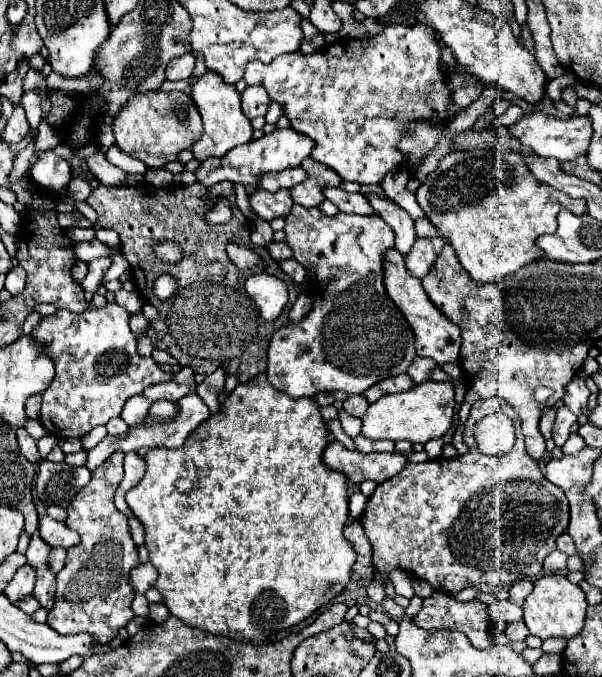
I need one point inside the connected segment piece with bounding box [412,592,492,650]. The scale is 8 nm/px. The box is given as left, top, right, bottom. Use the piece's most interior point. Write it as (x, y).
(440, 610)

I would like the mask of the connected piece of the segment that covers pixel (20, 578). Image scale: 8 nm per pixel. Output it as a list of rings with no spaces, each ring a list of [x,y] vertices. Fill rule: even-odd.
[[[24,564],[22,568],[18,568],[18,572],[14,574],[14,578],[8,584],[8,588],[6,588],[4,594],[8,596],[10,602],[22,600],[22,598],[26,598],[26,596],[32,594],[34,580],[36,580],[36,570],[30,564]]]

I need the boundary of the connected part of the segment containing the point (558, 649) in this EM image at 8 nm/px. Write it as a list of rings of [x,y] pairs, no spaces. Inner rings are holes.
[[[550,638],[542,644],[544,652],[552,652],[552,654],[562,654],[566,648],[566,640],[564,638]]]

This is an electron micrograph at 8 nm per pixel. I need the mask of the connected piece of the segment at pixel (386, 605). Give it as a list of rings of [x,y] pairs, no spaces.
[[[382,600],[382,608],[384,608],[384,614],[388,614],[390,618],[394,618],[394,620],[402,620],[402,618],[406,618],[406,612],[404,612],[404,608],[400,608],[394,600]]]

